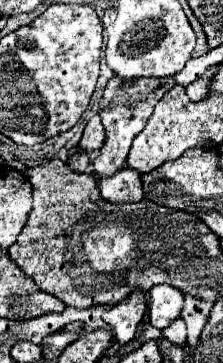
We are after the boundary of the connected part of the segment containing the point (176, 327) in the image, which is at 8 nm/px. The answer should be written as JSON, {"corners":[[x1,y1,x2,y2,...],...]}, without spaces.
{"corners":[[179,317,179,319,175,319,169,327,165,327,163,337,169,339,169,341,173,341,175,345,187,345,187,331,185,331,183,319]]}

